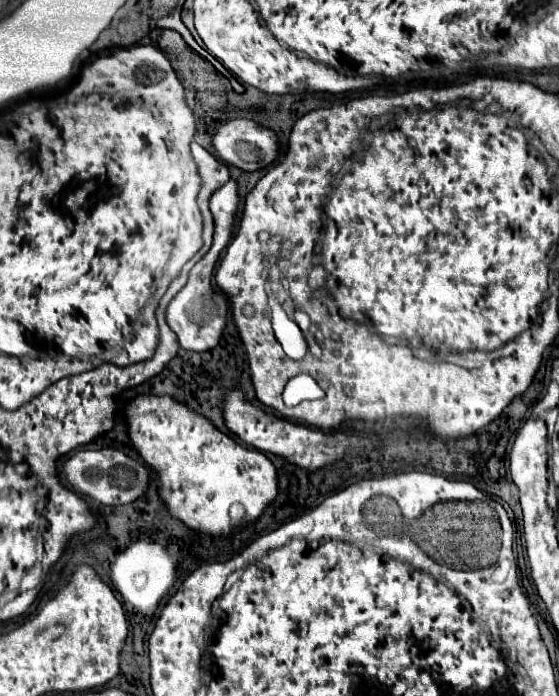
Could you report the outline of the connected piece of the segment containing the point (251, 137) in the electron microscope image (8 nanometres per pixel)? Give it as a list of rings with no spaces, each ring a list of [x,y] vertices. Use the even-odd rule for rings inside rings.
[[[237,118],[237,120],[223,124],[219,128],[219,132],[213,136],[213,146],[215,146],[217,158],[221,158],[225,164],[237,166],[245,172],[267,168],[269,164],[273,164],[273,160],[279,154],[279,140],[277,140],[275,132],[253,120],[247,120],[247,118]]]

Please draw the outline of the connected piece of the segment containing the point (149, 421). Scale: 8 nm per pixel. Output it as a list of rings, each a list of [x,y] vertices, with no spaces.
[[[139,396],[127,406],[129,436],[141,458],[159,476],[159,492],[169,508],[169,514],[181,520],[189,530],[211,536],[229,534],[229,508],[239,502],[247,508],[247,520],[255,520],[277,496],[277,470],[271,460],[257,450],[237,444],[227,434],[219,432],[207,418],[179,404],[171,396]]]

